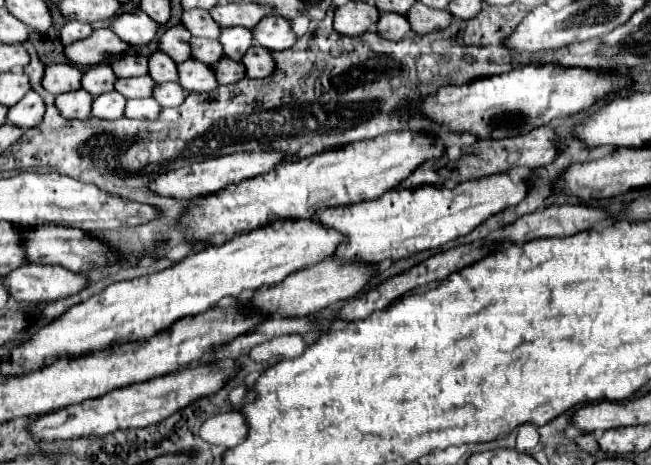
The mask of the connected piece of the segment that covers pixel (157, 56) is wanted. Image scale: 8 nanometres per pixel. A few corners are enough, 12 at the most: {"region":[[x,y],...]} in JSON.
{"region":[[156,51],[148,57],[148,75],[156,83],[176,81],[176,63]]}

